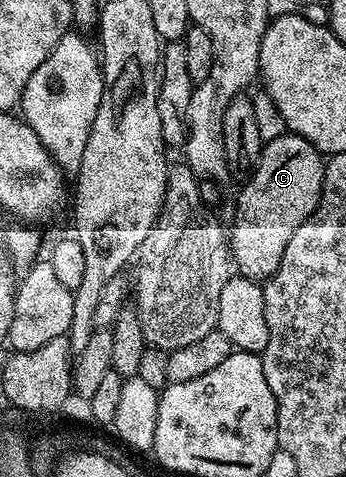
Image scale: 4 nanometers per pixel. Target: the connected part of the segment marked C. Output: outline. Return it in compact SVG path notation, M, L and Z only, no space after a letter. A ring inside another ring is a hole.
M287 133L269 140L263 146L262 156L254 166L254 172L243 182L246 184L234 207L234 228L228 231L228 246L237 274L246 279L266 281L276 273L280 257L284 257L284 249L288 249L288 241L292 241L292 233L296 233L296 229L300 229L300 225L304 225L304 221L308 221L308 217L318 208L325 172L326 159L322 152L316 150L304 137Z

